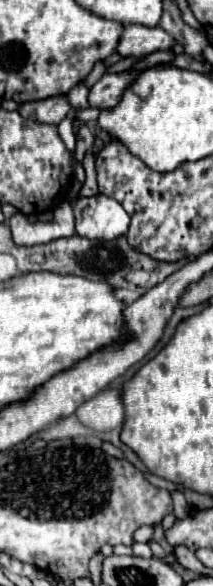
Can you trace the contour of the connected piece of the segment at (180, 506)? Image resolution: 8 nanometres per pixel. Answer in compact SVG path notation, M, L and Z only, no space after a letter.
M175 490L171 496L173 496L173 504L175 504L175 510L173 510L173 514L175 514L177 518L185 518L185 514L189 514L189 510L187 510L187 502L185 502L185 496L183 496L183 492Z

